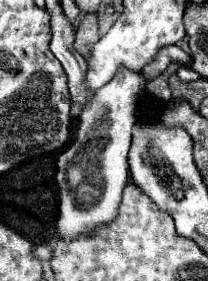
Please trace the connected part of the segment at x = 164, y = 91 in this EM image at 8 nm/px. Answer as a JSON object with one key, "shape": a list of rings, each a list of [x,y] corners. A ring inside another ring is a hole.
{"shape":[[[170,64],[170,68],[165,70],[160,76],[146,83],[146,90],[156,97],[168,102],[172,99],[171,90],[169,88],[168,79],[171,74],[178,70],[178,64]]]}

